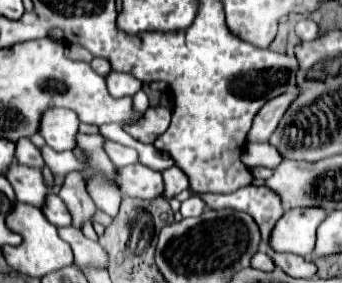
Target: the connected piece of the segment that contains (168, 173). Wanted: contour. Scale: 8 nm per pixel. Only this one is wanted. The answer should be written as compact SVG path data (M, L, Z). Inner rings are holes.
M171 167L163 171L163 179L165 179L165 197L171 199L173 195L189 189L189 181L187 175L179 169L179 167Z

